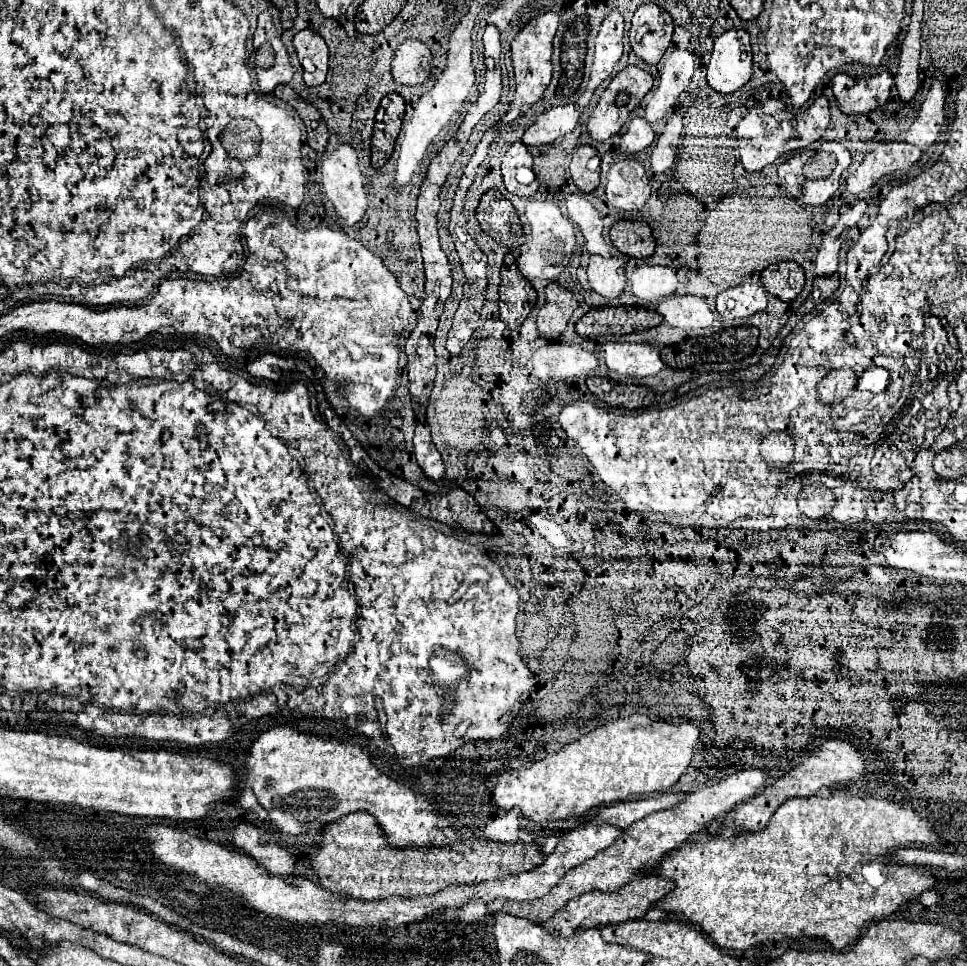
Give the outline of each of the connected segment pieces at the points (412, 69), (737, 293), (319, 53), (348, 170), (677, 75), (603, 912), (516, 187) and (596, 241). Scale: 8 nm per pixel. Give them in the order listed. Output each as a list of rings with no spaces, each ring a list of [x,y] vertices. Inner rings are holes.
[[[405,40],[393,54],[391,76],[403,86],[421,84],[431,70],[431,52],[419,40]]]
[[[745,283],[735,286],[735,288],[727,288],[717,294],[717,298],[715,298],[717,312],[723,318],[735,320],[735,318],[753,316],[753,314],[765,310],[765,306],[767,306],[765,290],[757,284]]]
[[[301,30],[293,38],[293,46],[297,50],[299,60],[311,58],[317,70],[313,74],[303,74],[307,86],[319,86],[325,82],[327,76],[327,44],[325,40],[313,30]]]
[[[339,144],[337,148],[333,150],[327,150],[325,152],[325,160],[321,162],[321,178],[323,178],[323,188],[325,188],[325,194],[329,200],[333,200],[333,206],[337,210],[337,214],[349,224],[357,224],[365,210],[367,210],[367,192],[365,192],[365,172],[369,172],[371,164],[371,152],[365,156],[365,154],[359,154],[353,146],[349,144]]]
[[[675,48],[665,60],[659,84],[653,90],[651,98],[647,100],[645,106],[647,122],[657,122],[667,116],[667,112],[675,106],[675,100],[685,92],[693,72],[695,72],[693,56],[683,48]]]
[[[649,874],[649,876],[643,876],[641,880],[633,880],[629,886],[625,886],[617,892],[611,892],[611,894],[603,894],[603,892],[583,894],[579,898],[573,898],[563,910],[559,910],[555,914],[555,918],[547,922],[547,930],[553,932],[553,934],[561,934],[561,936],[569,938],[579,928],[619,924],[619,922],[643,918],[661,898],[665,898],[665,894],[669,894],[673,890],[673,886],[675,886],[675,882],[669,882],[669,880],[655,876],[655,874]]]
[[[515,142],[507,148],[505,158],[501,162],[501,172],[503,172],[503,182],[505,188],[515,194],[515,196],[533,196],[539,190],[539,180],[535,178],[533,170],[533,156],[529,152],[529,148],[523,142]],[[521,168],[527,170],[527,174],[531,176],[529,182],[521,182]]]
[[[571,194],[567,196],[567,212],[569,218],[579,226],[581,234],[585,236],[585,244],[587,250],[591,254],[599,254],[599,256],[611,256],[601,232],[603,232],[603,220],[599,216],[599,212],[591,206],[591,202],[587,202],[585,196],[581,194]]]

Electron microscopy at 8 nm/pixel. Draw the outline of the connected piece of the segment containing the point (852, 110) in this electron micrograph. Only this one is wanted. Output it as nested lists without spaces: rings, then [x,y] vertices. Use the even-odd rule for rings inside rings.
[[[889,70],[873,78],[851,78],[847,74],[835,74],[831,78],[831,90],[837,100],[837,106],[843,114],[857,116],[869,114],[883,106],[889,100],[889,92],[893,86],[893,78]]]

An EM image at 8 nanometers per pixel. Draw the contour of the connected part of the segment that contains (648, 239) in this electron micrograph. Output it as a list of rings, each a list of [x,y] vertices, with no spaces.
[[[617,220],[611,226],[611,242],[633,258],[649,258],[655,250],[655,238],[649,224],[639,220]]]

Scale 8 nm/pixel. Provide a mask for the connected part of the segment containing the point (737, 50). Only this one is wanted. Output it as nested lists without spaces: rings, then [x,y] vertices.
[[[731,28],[715,38],[707,66],[707,84],[721,94],[739,90],[751,78],[751,44],[743,28]]]

